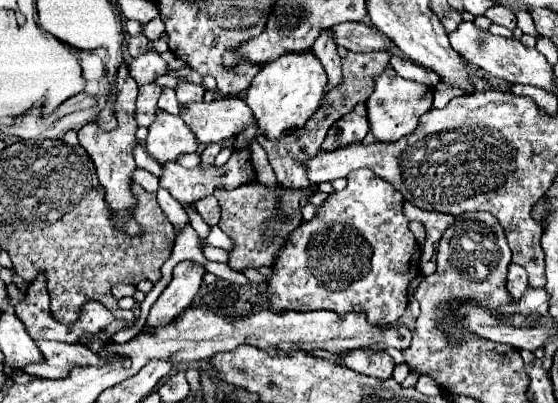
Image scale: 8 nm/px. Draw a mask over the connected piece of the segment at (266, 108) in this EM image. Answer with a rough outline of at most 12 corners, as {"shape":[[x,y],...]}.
{"shape":[[312,50],[264,64],[246,92],[258,130],[282,138],[326,94]]}

